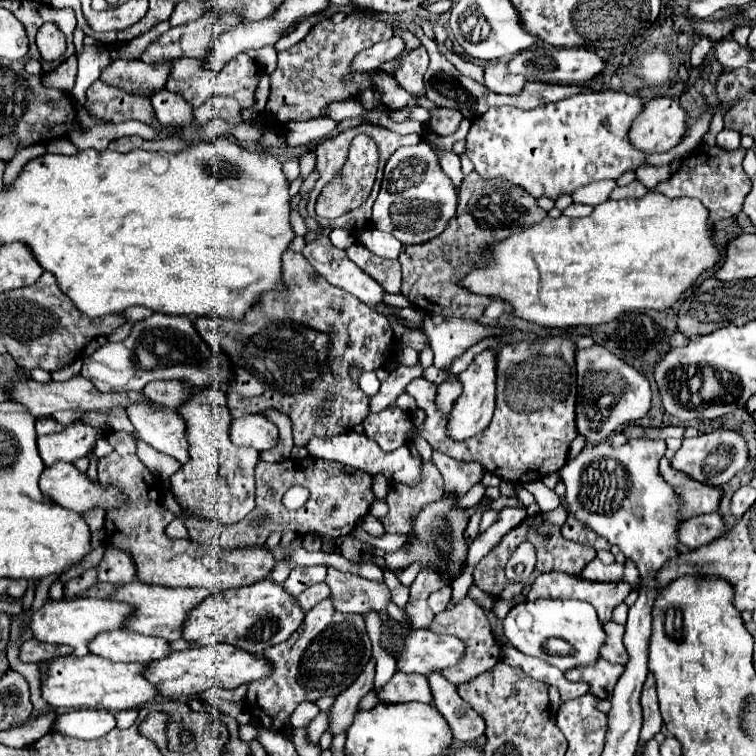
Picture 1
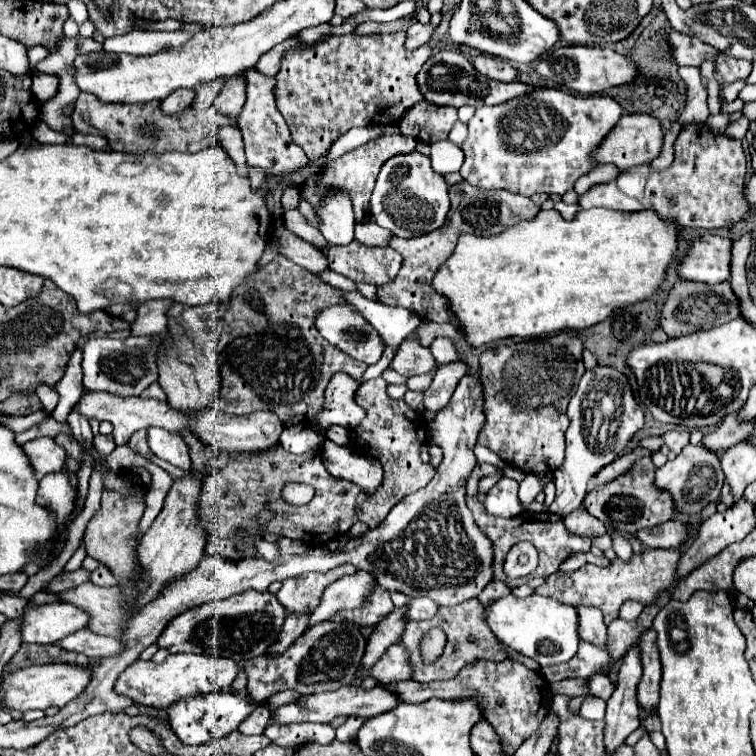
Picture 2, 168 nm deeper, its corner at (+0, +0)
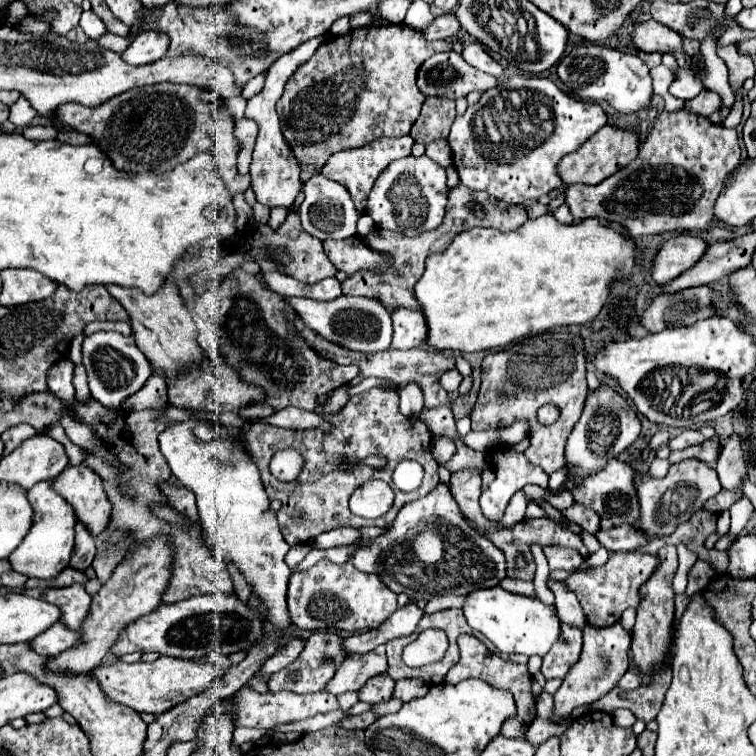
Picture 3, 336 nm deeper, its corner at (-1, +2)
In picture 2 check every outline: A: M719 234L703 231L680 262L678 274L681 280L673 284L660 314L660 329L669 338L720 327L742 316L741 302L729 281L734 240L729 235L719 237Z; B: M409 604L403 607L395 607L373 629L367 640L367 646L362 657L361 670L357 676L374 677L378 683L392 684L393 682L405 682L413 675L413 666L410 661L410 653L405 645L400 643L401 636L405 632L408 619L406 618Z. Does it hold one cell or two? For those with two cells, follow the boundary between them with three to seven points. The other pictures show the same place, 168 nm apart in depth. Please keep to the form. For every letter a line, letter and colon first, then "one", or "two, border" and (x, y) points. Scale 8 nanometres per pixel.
A: two, border (681, 280), (704, 281), (708, 284), (728, 281)
B: two, border (399, 642), (395, 642), (369, 668), (361, 669)

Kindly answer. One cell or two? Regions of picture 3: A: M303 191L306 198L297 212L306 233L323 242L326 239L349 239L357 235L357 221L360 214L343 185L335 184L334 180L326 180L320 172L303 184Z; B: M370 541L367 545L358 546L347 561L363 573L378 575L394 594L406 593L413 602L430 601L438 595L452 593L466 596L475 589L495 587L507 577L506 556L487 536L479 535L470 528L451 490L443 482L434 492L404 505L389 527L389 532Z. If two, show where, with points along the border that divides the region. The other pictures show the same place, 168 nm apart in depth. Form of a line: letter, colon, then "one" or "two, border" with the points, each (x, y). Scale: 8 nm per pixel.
A: one
B: one

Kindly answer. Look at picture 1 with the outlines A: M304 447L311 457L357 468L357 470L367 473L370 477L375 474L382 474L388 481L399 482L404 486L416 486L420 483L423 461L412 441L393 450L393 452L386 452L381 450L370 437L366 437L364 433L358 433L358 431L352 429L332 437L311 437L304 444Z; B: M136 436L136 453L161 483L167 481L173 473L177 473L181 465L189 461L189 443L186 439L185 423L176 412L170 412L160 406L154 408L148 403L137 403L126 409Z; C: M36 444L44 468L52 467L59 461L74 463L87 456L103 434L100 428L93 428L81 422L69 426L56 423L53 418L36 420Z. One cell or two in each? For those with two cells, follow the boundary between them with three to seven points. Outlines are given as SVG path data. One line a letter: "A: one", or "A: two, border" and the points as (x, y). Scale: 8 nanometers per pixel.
A: one
B: two, border (137, 439), (143, 440), (157, 450), (173, 456), (181, 464)
C: two, border (65, 426), (57, 432), (37, 436)

